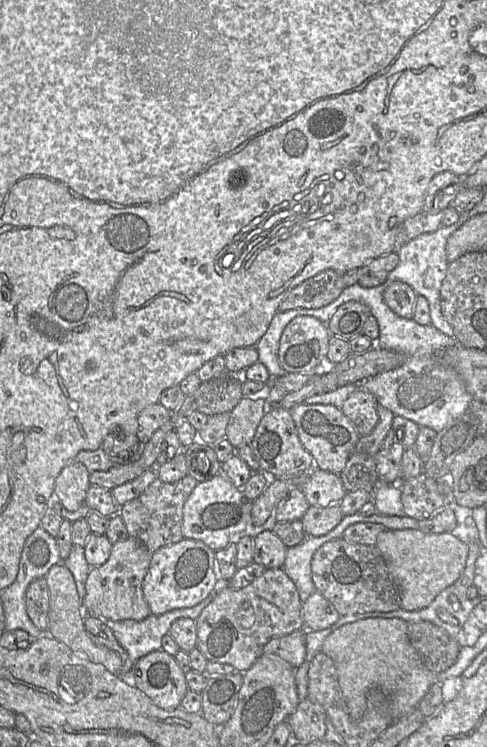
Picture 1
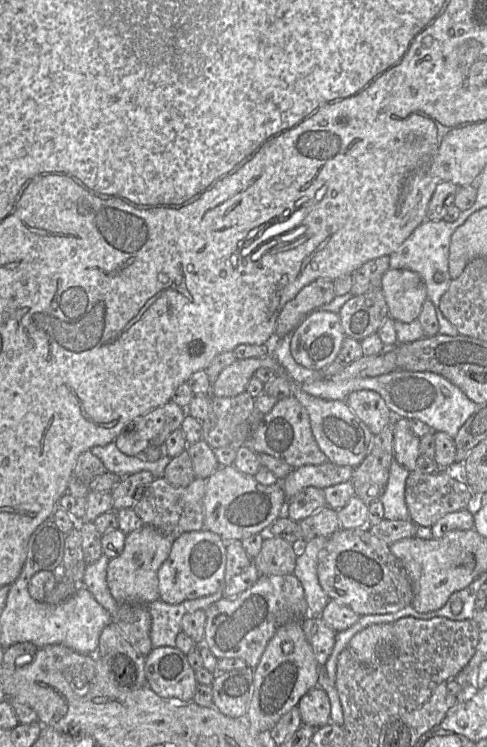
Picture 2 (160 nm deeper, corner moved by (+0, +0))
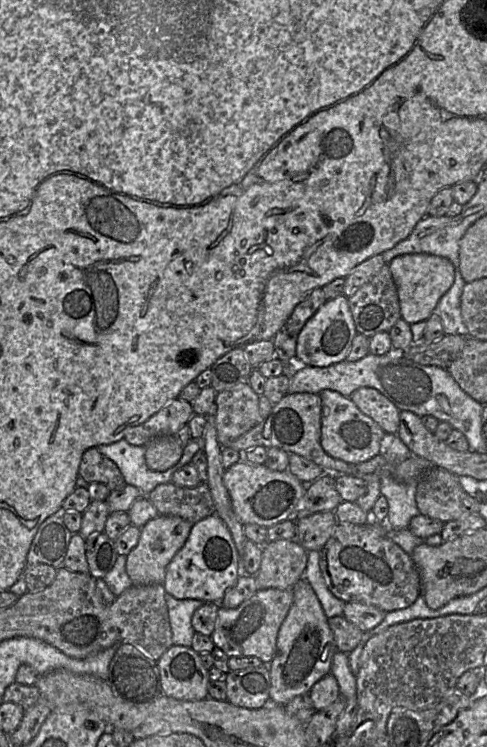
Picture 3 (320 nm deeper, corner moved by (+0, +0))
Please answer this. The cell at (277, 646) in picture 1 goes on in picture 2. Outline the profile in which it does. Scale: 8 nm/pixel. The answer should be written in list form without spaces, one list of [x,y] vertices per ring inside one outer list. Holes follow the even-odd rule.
[[[308,616],[301,621],[301,626],[318,664],[324,665],[334,648],[336,632],[320,617]]]

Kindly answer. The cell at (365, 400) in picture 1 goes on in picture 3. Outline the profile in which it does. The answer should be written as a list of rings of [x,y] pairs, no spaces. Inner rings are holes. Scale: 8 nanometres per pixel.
[[[370,387],[355,390],[349,398],[366,416],[376,422],[386,434],[396,434],[399,409],[382,393]]]

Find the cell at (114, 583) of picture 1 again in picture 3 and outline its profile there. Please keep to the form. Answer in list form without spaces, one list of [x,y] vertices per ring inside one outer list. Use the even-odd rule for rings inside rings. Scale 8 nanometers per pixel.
[[[167,515],[148,521],[140,529],[137,545],[126,556],[125,569],[132,585],[163,584],[166,567],[185,544],[192,525],[180,517]]]

